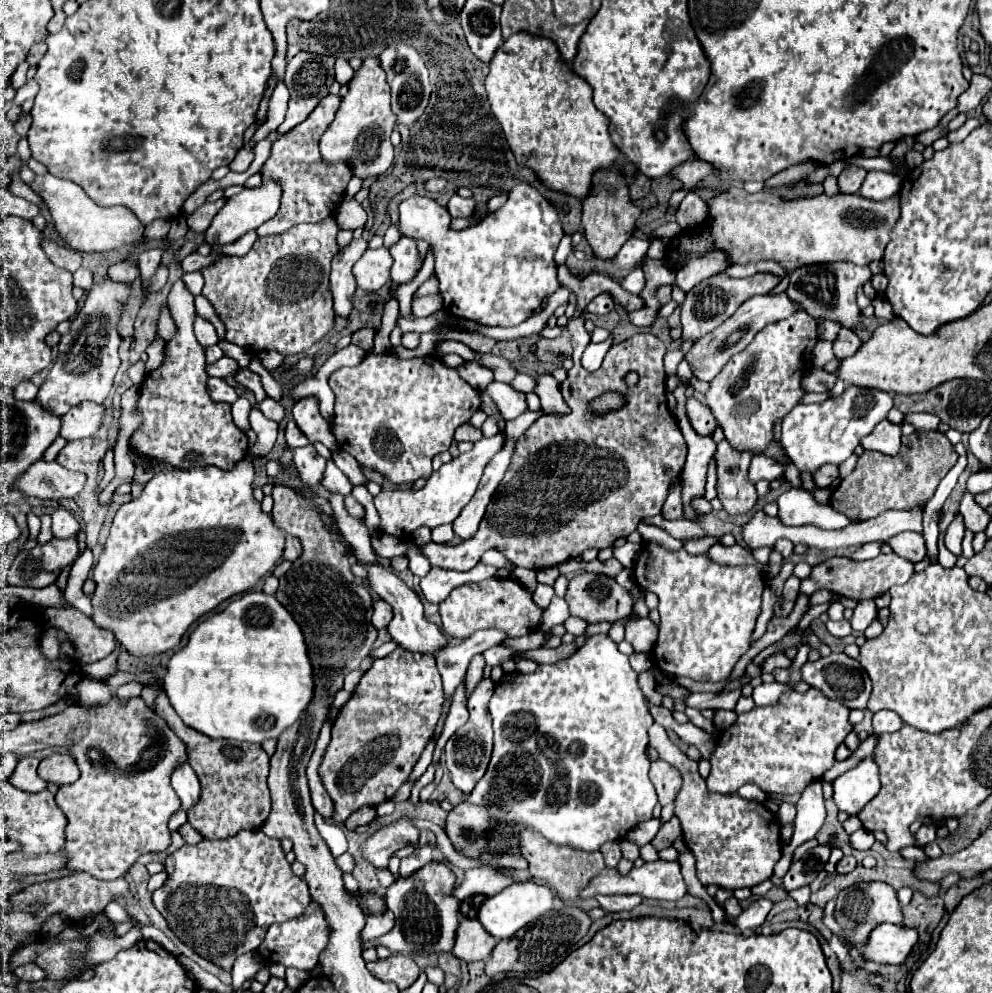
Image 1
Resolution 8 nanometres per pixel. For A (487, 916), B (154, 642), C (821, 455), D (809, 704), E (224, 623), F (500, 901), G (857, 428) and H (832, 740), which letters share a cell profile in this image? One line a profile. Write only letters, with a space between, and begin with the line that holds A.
A F
B
C G
D H
E

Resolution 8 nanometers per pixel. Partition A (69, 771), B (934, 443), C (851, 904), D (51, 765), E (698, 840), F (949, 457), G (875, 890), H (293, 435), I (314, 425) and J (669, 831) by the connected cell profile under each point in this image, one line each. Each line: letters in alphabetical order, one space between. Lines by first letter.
A D
B F
C G
E
H
I
J

